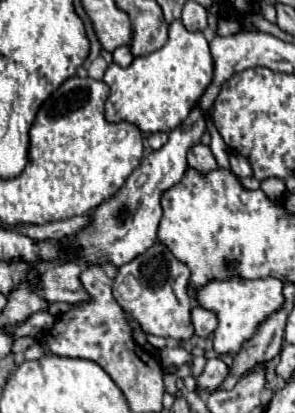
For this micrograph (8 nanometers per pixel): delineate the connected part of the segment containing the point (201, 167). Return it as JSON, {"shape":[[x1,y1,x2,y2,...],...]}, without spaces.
{"shape":[[196,143,190,151,188,151,188,167,190,169,196,169,198,173,206,175,210,171,216,171,218,169,218,163,210,151,210,147,202,145,202,143]]}

